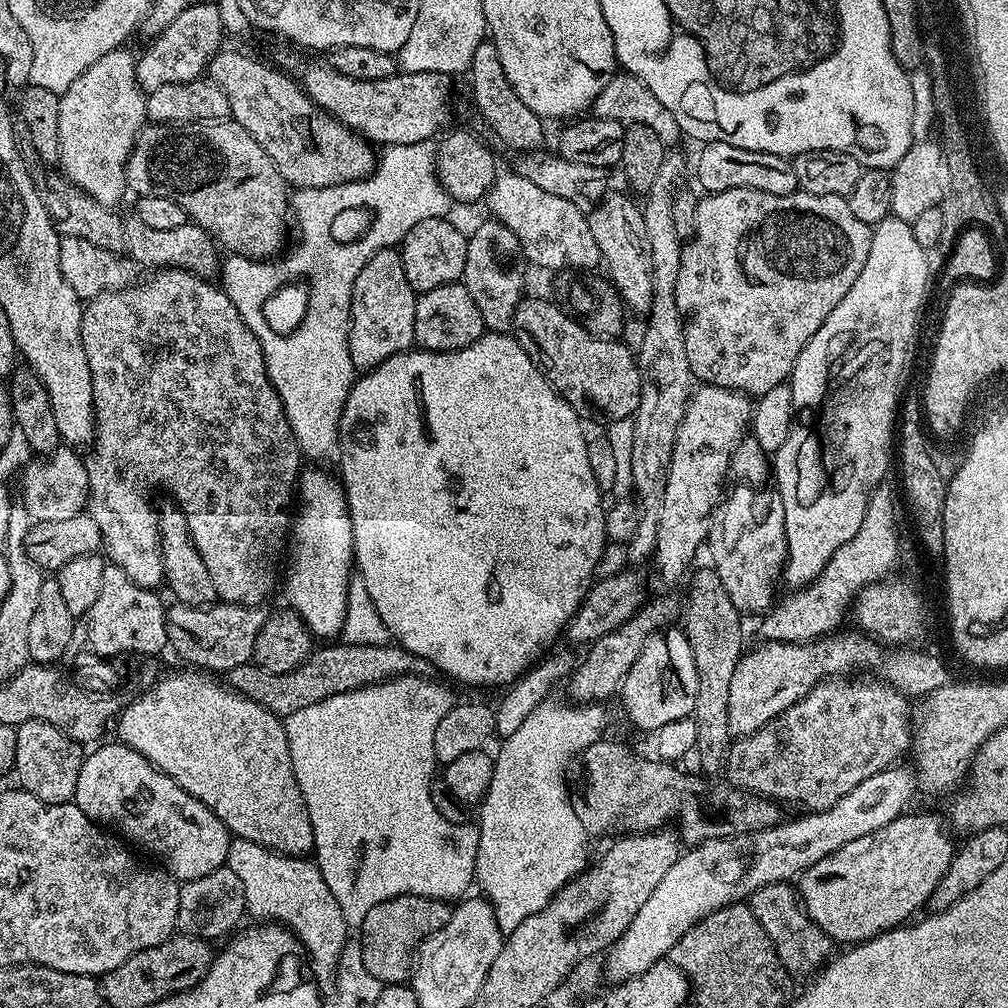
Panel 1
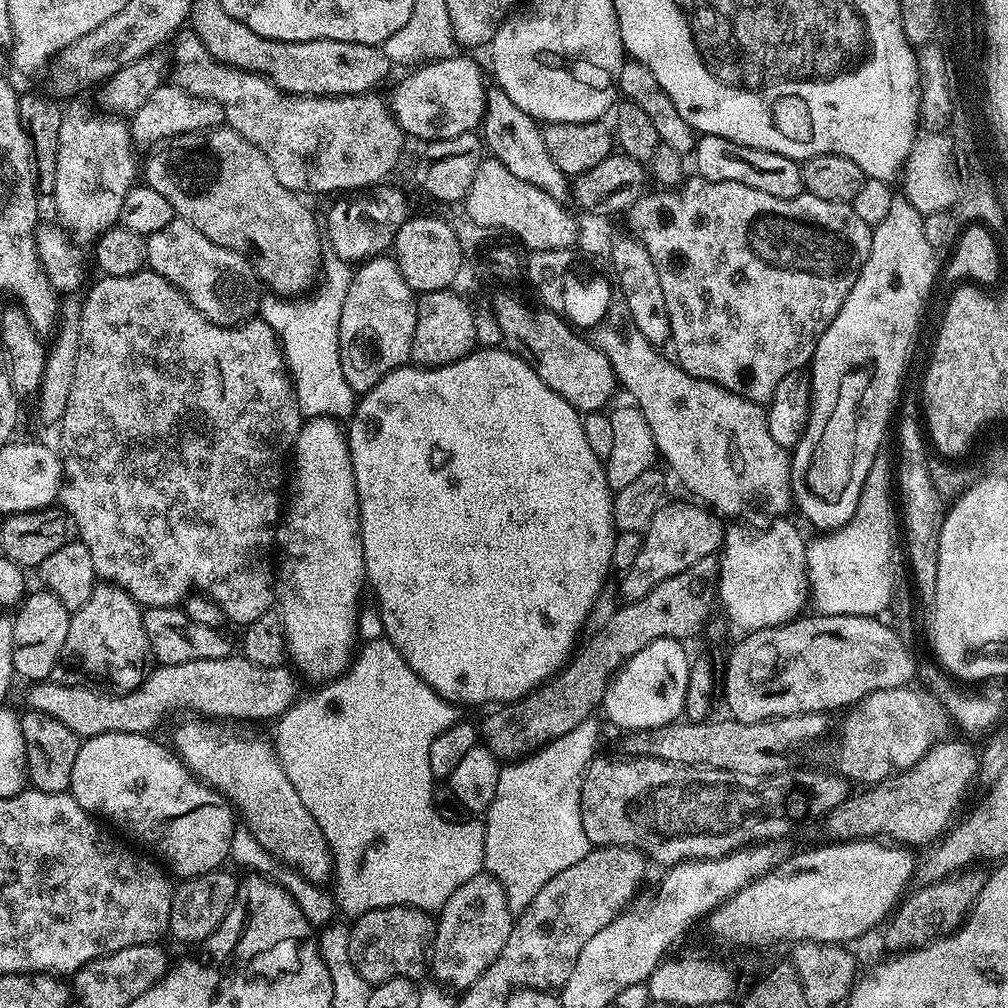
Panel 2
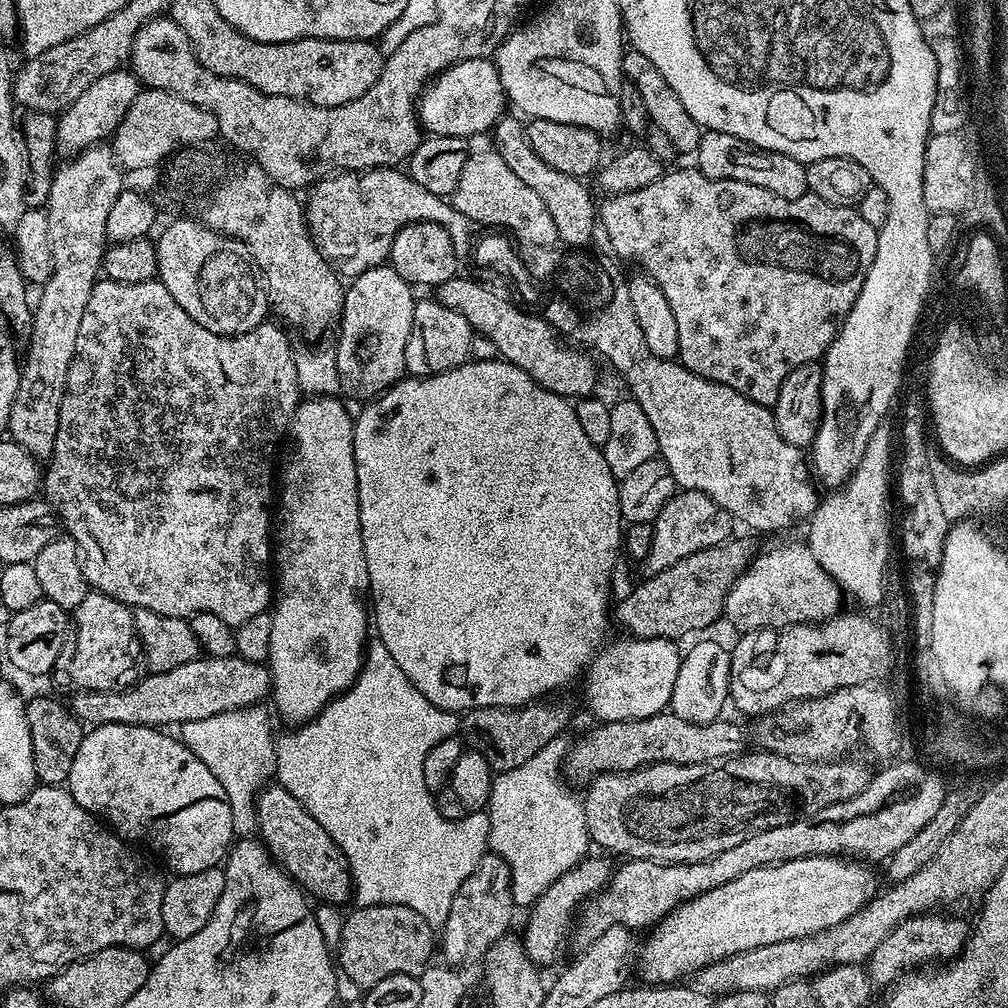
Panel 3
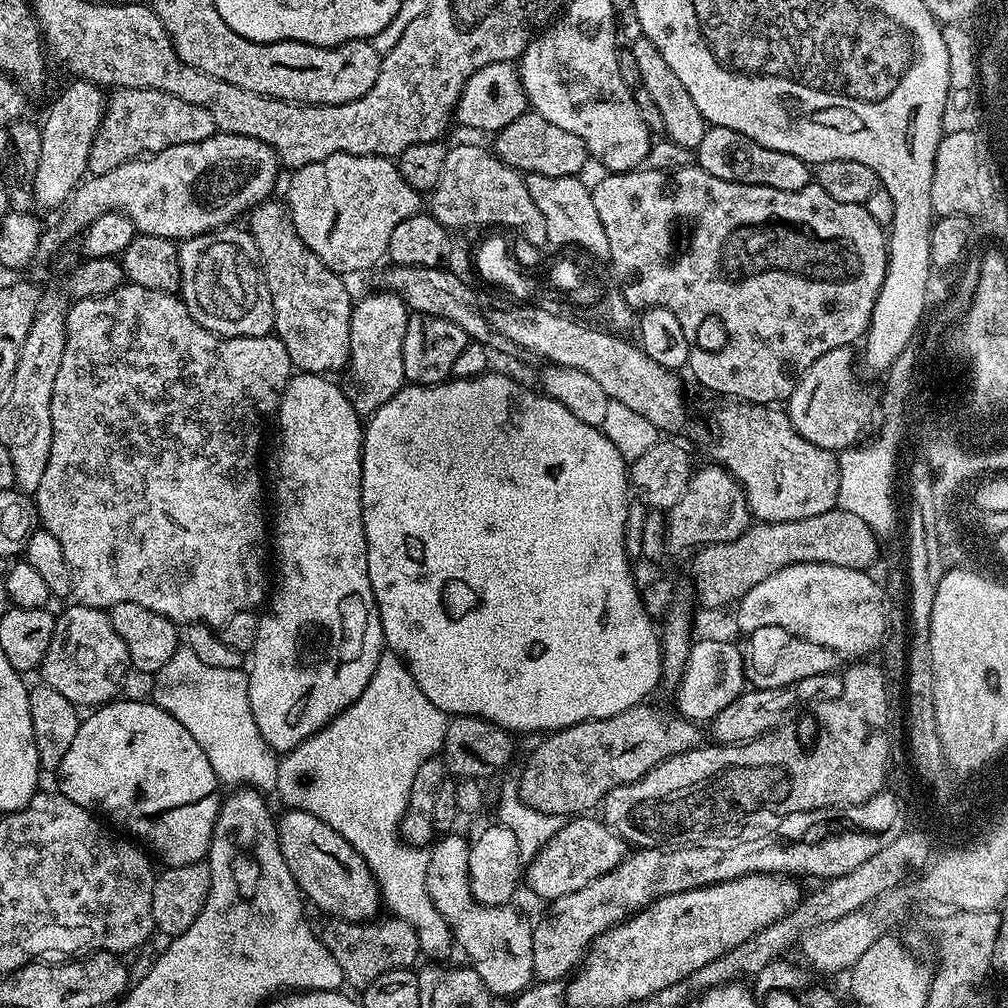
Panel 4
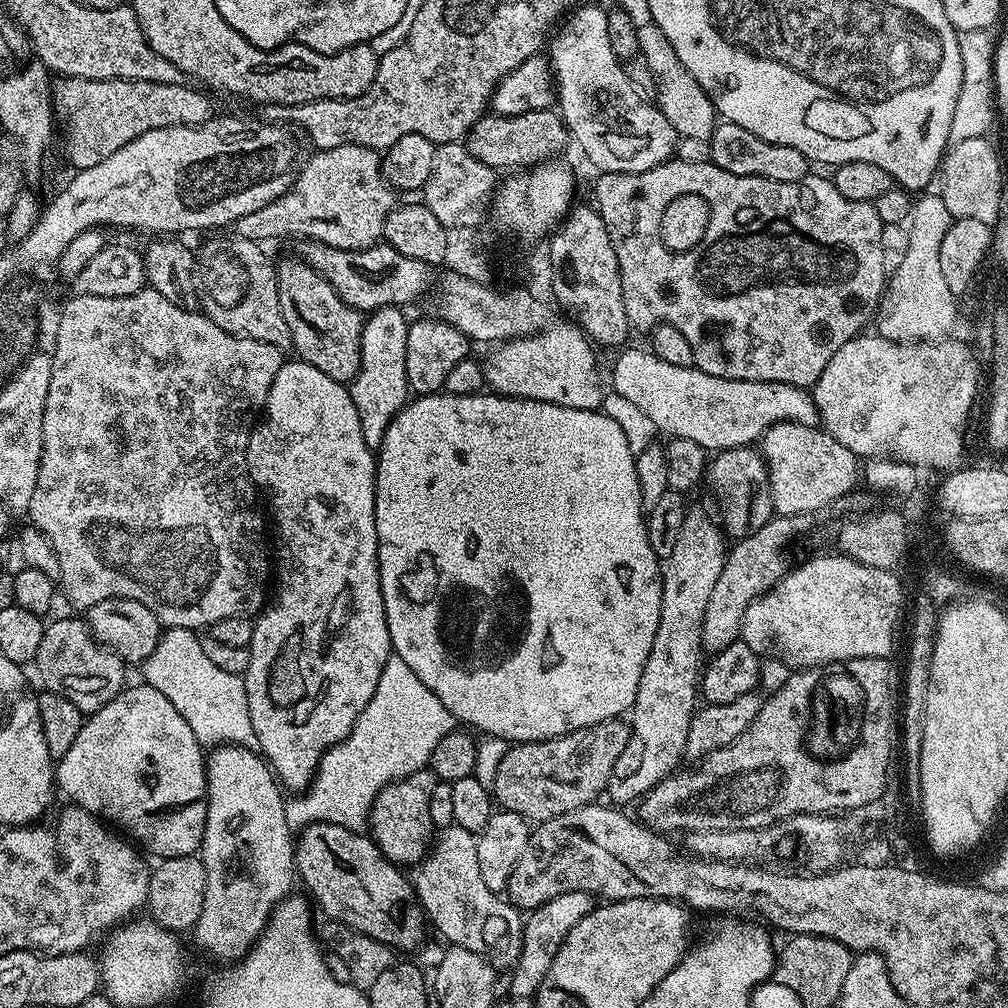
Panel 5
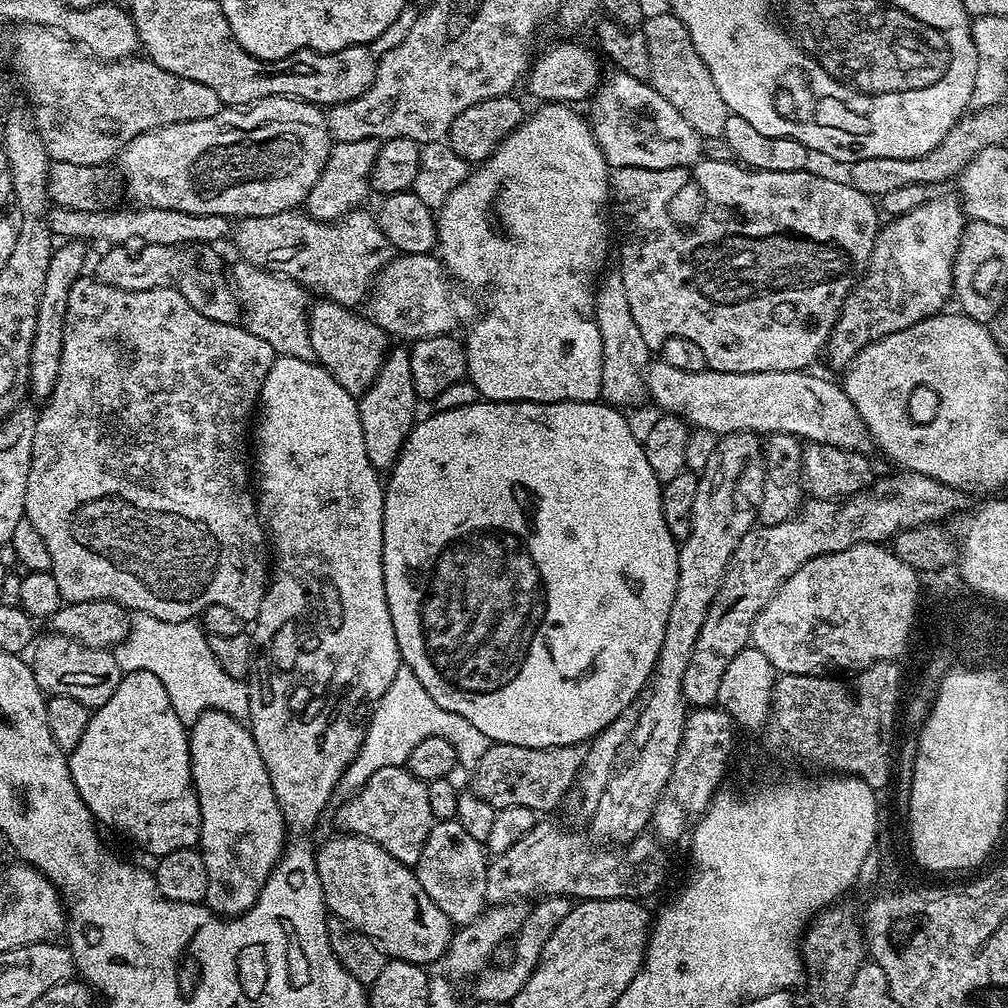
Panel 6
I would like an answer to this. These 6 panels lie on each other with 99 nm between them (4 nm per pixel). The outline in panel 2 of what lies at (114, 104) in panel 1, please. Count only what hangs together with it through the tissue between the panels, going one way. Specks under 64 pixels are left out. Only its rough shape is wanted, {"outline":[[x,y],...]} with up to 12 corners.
{"outline":[[64,108],[59,223],[95,241],[138,180],[132,129]]}

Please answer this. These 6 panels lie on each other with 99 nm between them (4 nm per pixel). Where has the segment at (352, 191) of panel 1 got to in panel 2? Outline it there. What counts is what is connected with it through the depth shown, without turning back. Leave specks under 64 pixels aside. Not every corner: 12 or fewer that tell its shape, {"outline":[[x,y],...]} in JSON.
{"outline":[[328,254],[312,296],[260,300],[308,418],[348,418],[340,319],[353,271]]}

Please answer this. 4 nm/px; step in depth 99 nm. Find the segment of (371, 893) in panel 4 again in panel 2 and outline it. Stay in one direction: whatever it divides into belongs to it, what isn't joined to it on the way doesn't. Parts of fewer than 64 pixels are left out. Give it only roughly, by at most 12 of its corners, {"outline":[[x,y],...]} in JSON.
{"outline":[[194,718],[175,751],[310,882],[332,851],[271,739]]}

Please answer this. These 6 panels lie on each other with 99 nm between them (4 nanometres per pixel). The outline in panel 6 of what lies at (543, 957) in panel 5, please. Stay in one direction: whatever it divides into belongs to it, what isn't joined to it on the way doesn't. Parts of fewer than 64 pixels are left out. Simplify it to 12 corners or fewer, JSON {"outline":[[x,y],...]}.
{"outline":[[567,896],[529,907],[515,937],[512,968],[492,966],[475,977],[484,1004],[511,1005],[570,914]]}

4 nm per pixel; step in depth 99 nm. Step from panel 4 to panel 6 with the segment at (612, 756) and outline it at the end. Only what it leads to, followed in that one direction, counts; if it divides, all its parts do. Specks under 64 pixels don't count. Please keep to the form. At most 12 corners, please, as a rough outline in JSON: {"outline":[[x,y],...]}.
{"outline":[[489,743],[474,790],[491,808],[552,814],[579,744]]}

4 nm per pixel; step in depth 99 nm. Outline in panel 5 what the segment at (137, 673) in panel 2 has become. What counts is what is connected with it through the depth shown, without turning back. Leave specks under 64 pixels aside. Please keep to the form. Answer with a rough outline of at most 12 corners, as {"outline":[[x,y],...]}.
{"outline":[[83,619],[45,623],[34,668],[47,691],[97,712],[124,661]]}

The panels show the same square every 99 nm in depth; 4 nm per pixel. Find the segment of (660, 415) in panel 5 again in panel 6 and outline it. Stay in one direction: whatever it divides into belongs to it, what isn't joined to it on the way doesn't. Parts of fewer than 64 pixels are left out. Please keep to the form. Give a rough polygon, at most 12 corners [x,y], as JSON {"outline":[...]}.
{"outline":[[649,363],[661,413],[716,433],[790,434],[867,453],[843,387],[811,371]]}

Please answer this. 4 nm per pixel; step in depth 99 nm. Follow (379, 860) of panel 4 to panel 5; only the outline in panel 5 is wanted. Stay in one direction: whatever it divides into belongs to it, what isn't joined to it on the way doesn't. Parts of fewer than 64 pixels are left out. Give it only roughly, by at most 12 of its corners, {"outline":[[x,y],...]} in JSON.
{"outline":[[389,656],[286,822],[363,829],[456,717]]}

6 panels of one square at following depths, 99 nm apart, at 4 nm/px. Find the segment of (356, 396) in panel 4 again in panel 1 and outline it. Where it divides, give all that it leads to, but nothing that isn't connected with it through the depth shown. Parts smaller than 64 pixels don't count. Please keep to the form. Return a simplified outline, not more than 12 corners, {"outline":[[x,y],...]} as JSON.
{"outline":[[387,248],[358,274],[348,345],[358,370],[414,344],[417,293]]}

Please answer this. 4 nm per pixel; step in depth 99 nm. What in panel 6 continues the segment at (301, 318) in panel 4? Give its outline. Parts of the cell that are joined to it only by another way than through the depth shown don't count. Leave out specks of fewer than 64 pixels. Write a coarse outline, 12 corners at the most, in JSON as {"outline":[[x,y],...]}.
{"outline":[[320,298],[306,312],[315,363],[359,398],[390,337]]}

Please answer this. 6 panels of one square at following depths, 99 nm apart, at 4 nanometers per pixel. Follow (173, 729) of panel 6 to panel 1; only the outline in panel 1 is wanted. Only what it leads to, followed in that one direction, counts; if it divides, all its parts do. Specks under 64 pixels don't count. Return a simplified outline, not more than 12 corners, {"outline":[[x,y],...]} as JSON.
{"outline":[[138,750],[85,755],[74,801],[181,882],[227,865],[228,827]]}

